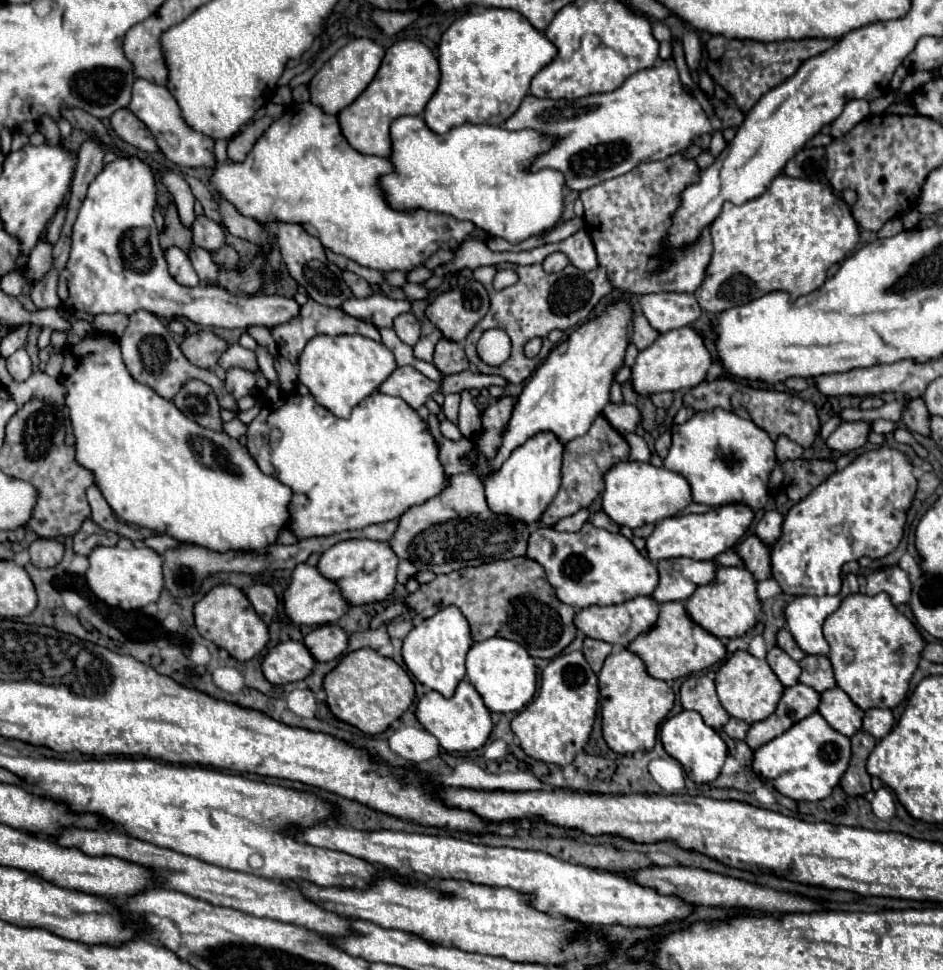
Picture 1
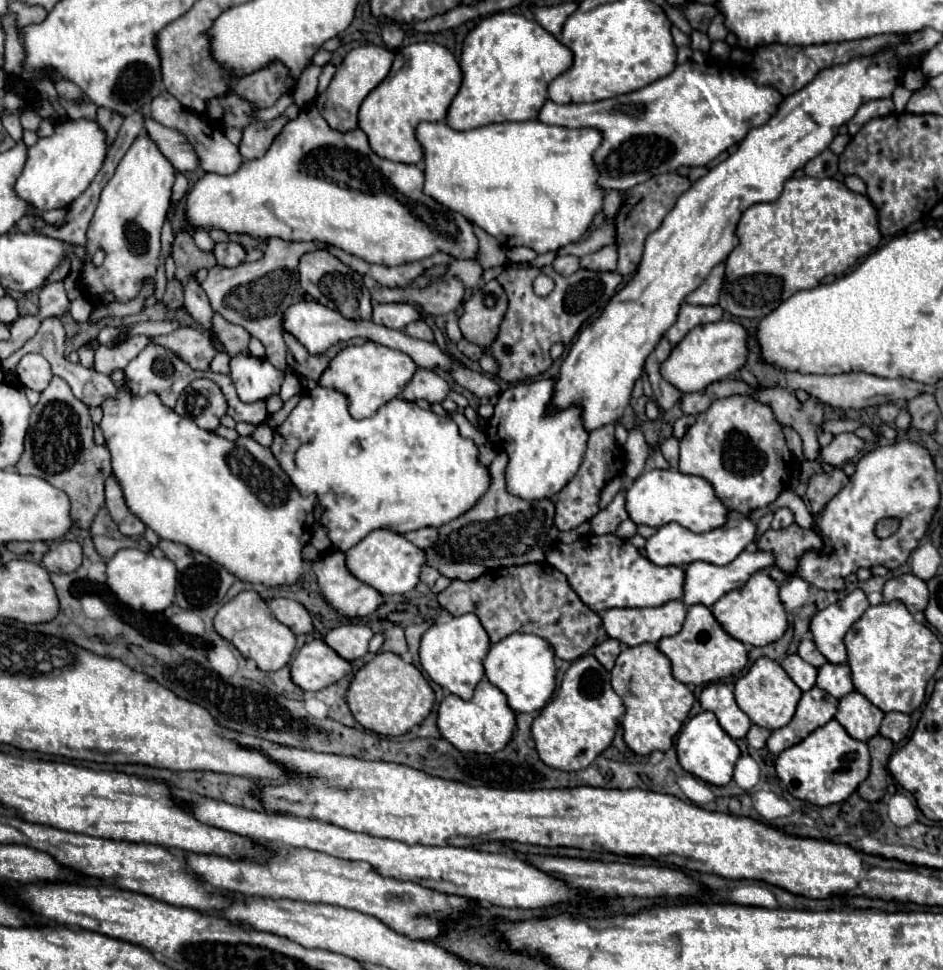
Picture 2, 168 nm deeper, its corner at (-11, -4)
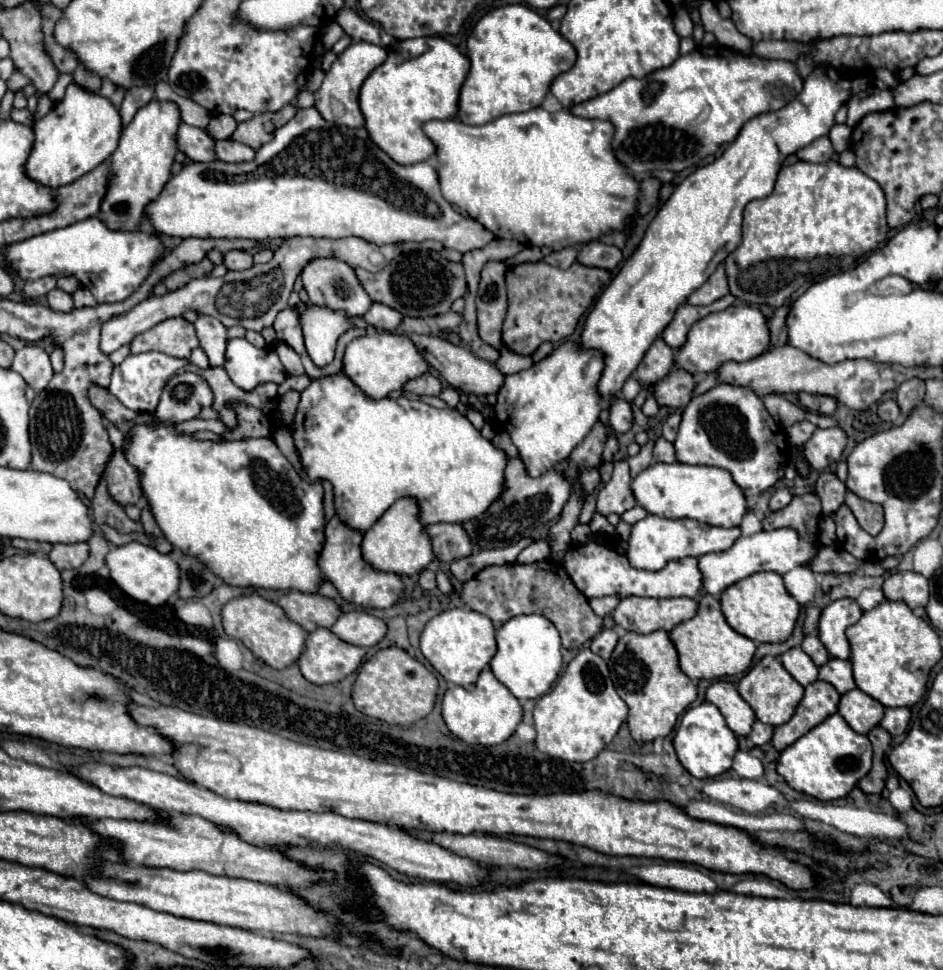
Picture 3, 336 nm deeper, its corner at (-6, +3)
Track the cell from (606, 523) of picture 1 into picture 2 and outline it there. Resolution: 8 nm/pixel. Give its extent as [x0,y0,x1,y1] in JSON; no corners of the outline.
[589,489,629,535]

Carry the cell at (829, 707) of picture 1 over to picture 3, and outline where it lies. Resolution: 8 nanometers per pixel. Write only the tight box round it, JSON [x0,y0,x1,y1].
[838,688,884,734]

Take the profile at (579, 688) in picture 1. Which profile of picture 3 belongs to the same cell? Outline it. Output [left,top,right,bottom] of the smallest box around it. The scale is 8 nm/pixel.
[534,648,628,762]

